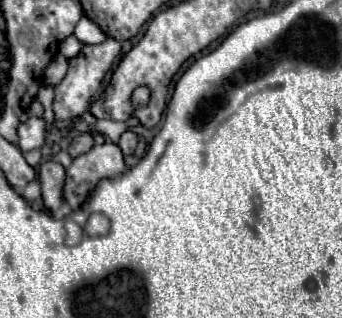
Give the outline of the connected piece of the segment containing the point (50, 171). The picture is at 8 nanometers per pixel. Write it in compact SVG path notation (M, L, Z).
M43 162L39 166L39 182L43 190L43 202L49 210L57 210L63 200L63 186L65 186L65 168L57 162Z

